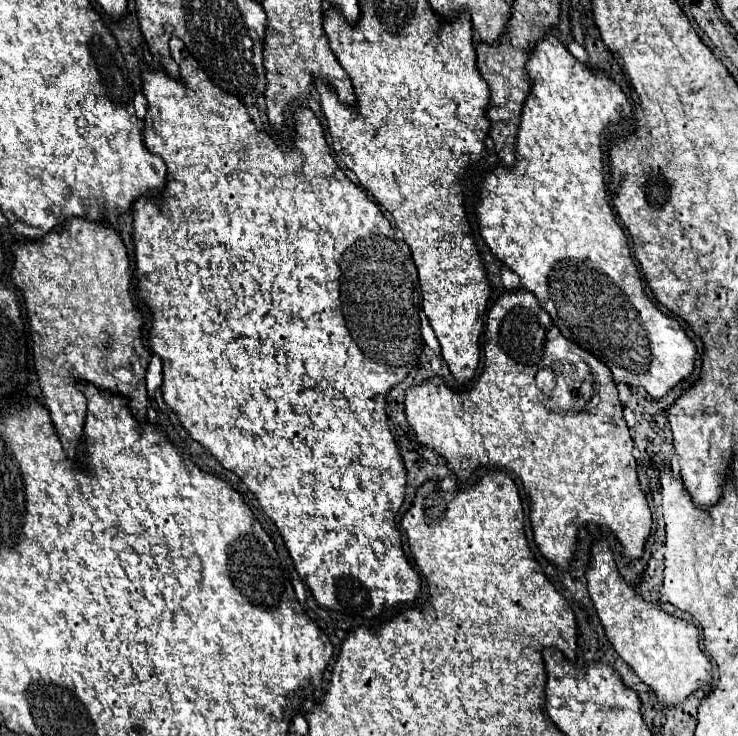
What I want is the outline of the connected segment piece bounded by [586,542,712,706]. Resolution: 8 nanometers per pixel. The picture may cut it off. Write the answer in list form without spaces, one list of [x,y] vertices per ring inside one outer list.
[[[606,542],[592,546],[592,562],[586,580],[590,598],[606,630],[606,638],[636,676],[654,690],[660,706],[678,706],[700,686],[712,682],[712,664],[700,650],[698,628],[644,602],[618,574],[614,556]]]

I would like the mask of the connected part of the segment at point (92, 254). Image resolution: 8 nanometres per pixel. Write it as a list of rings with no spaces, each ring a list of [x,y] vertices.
[[[76,218],[76,220],[68,220],[62,224],[62,230],[52,230],[50,234],[46,234],[46,238],[36,240],[36,242],[26,242],[26,244],[16,244],[14,246],[14,270],[12,270],[12,282],[22,290],[24,294],[24,304],[26,304],[26,312],[28,312],[28,320],[30,320],[30,334],[32,334],[32,344],[34,344],[34,362],[36,362],[36,372],[38,372],[38,380],[52,416],[54,426],[58,424],[58,438],[68,454],[70,460],[78,460],[78,450],[82,446],[82,432],[84,432],[84,420],[86,420],[86,396],[82,392],[78,392],[76,384],[78,382],[90,382],[100,390],[106,390],[110,394],[116,396],[124,396],[128,398],[128,408],[134,414],[134,418],[138,422],[146,422],[146,412],[148,412],[148,390],[146,390],[146,370],[150,364],[150,350],[146,348],[144,340],[142,340],[142,326],[144,326],[144,316],[142,312],[136,308],[134,300],[132,300],[132,266],[126,254],[126,246],[122,242],[122,238],[116,234],[116,230],[110,224],[92,224],[84,218]]]

